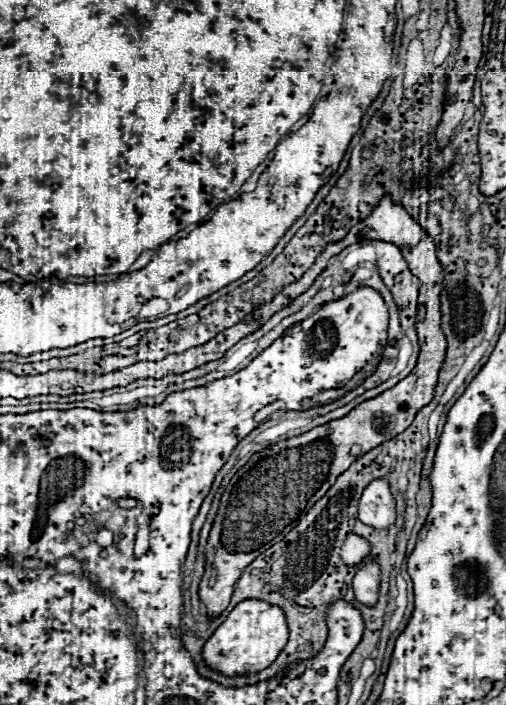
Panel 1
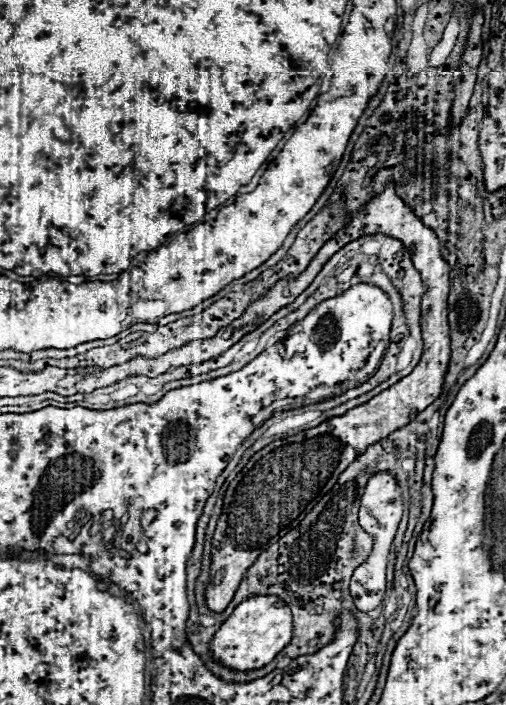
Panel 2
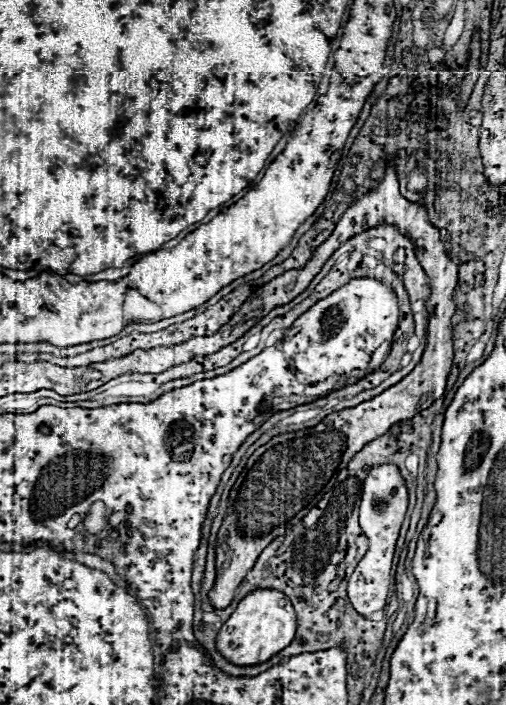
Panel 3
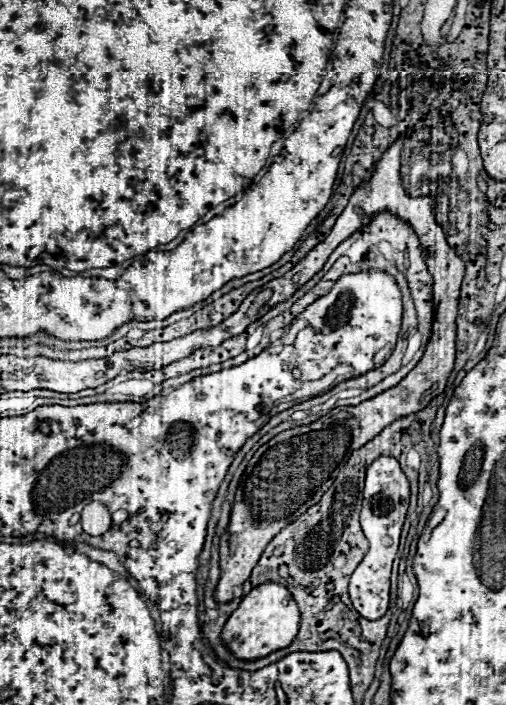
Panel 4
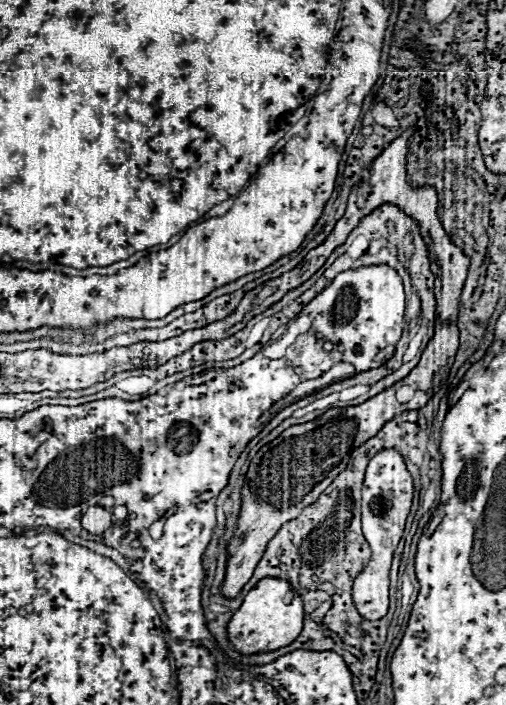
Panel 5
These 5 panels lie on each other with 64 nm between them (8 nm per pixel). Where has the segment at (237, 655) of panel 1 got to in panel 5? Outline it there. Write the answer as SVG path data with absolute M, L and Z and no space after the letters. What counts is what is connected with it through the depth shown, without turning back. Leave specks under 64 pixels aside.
M266 576L246 596L228 624L228 638L242 654L258 654L288 646L304 626L304 602L288 580Z

